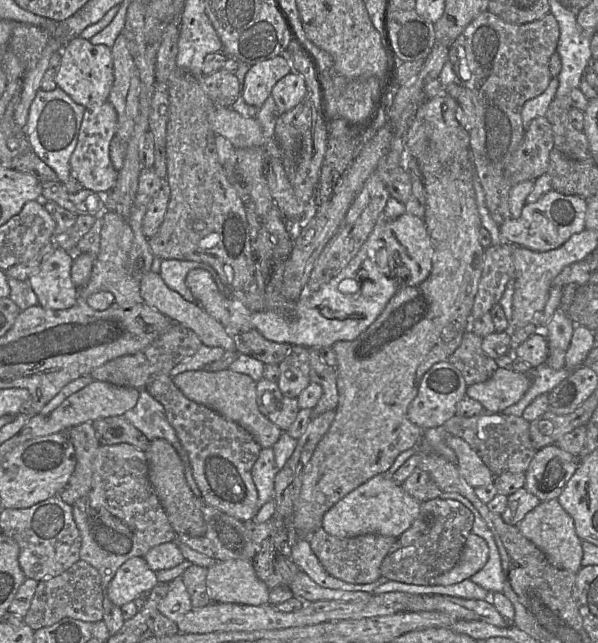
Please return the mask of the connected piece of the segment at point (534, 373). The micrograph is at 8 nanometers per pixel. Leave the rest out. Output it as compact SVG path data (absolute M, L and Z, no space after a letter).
M547 364L533 368L529 373L531 385L524 396L515 404L507 407L502 412L506 415L521 416L525 408L534 399L543 393L551 392L558 384L566 379L573 370L564 367L562 369L552 369Z

